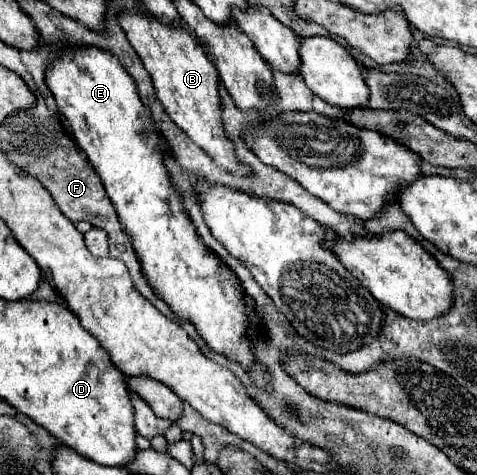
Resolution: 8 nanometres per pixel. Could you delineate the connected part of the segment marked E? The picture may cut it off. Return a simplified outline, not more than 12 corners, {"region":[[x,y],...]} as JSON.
{"region":[[66,48],[44,80],[158,296],[258,386],[232,272],[170,184],[118,58]]}

